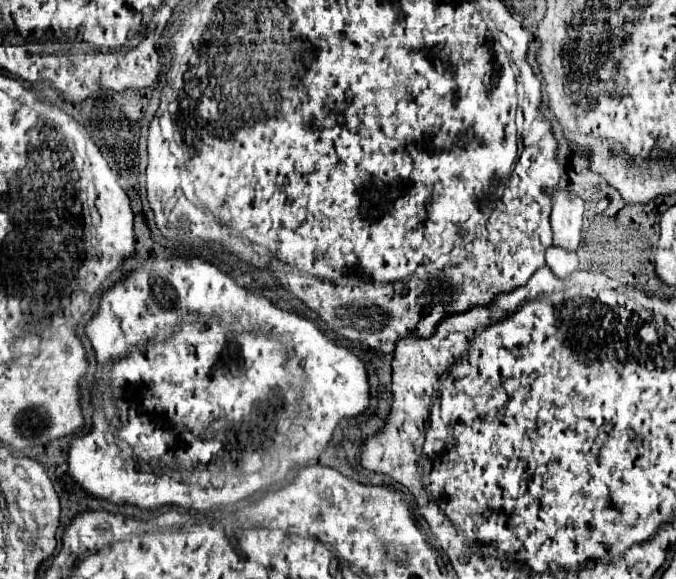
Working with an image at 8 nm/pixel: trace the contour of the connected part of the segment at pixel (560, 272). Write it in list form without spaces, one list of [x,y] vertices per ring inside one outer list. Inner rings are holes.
[[[552,245],[546,249],[546,263],[556,273],[556,277],[564,279],[578,267],[578,257],[574,251]]]

